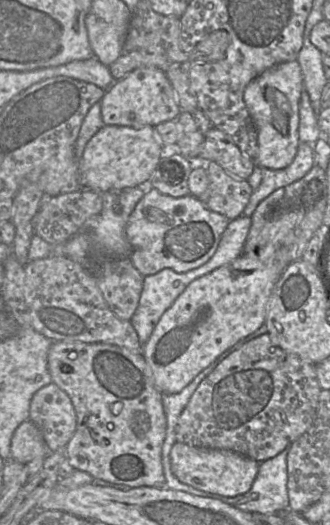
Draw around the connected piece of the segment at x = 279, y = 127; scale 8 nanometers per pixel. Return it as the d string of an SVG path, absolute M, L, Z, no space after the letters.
M296 60L265 70L245 87L243 100L257 129L255 167L282 170L293 162L299 146L299 103L303 90L303 73Z

